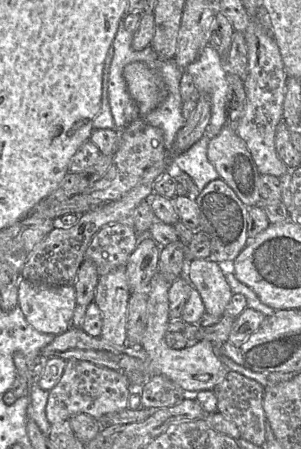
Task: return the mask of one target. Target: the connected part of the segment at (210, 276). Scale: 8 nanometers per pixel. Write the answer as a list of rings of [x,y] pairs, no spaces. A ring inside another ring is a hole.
[[[205,259],[186,261],[182,276],[199,292],[205,311],[214,318],[221,318],[233,293],[226,282],[222,268],[217,262]]]

